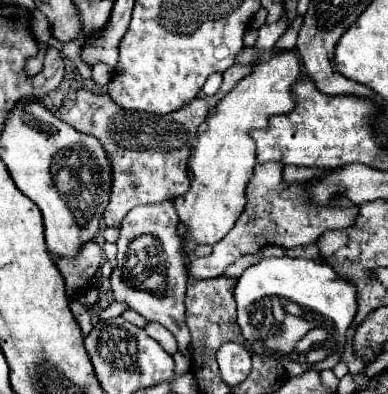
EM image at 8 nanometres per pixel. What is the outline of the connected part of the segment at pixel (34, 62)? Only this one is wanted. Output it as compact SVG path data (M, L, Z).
M41 44L39 47L39 51L35 57L31 57L27 60L25 64L25 71L27 75L34 75L34 68L42 68L44 57L47 52L48 46L47 44Z

